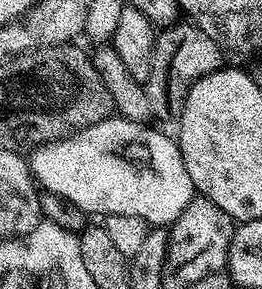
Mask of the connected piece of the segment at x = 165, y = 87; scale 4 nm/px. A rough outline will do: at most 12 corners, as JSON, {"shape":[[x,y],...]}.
{"shape":[[198,25],[162,28],[144,82],[158,118],[180,118],[191,87],[222,68]]}

